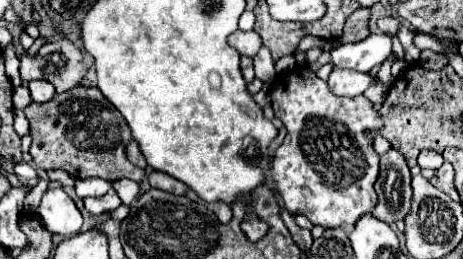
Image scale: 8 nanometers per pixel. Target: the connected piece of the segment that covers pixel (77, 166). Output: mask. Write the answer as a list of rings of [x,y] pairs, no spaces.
[[[74,87],[54,95],[54,99],[46,103],[30,103],[24,113],[30,119],[30,155],[36,167],[44,171],[64,169],[76,179],[102,177],[106,181],[116,181],[128,177],[138,183],[144,179],[144,169],[132,165],[126,157],[126,147],[132,141],[128,123],[96,87]]]

